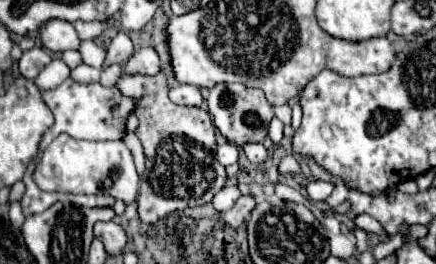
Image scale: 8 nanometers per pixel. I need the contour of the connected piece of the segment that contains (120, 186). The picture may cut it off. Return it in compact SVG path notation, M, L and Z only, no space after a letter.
M66 133L58 135L48 149L42 153L34 181L42 191L58 191L58 193L86 193L86 195L112 195L114 199L122 199L126 205L136 199L140 179L134 167L134 159L124 141L78 141Z

